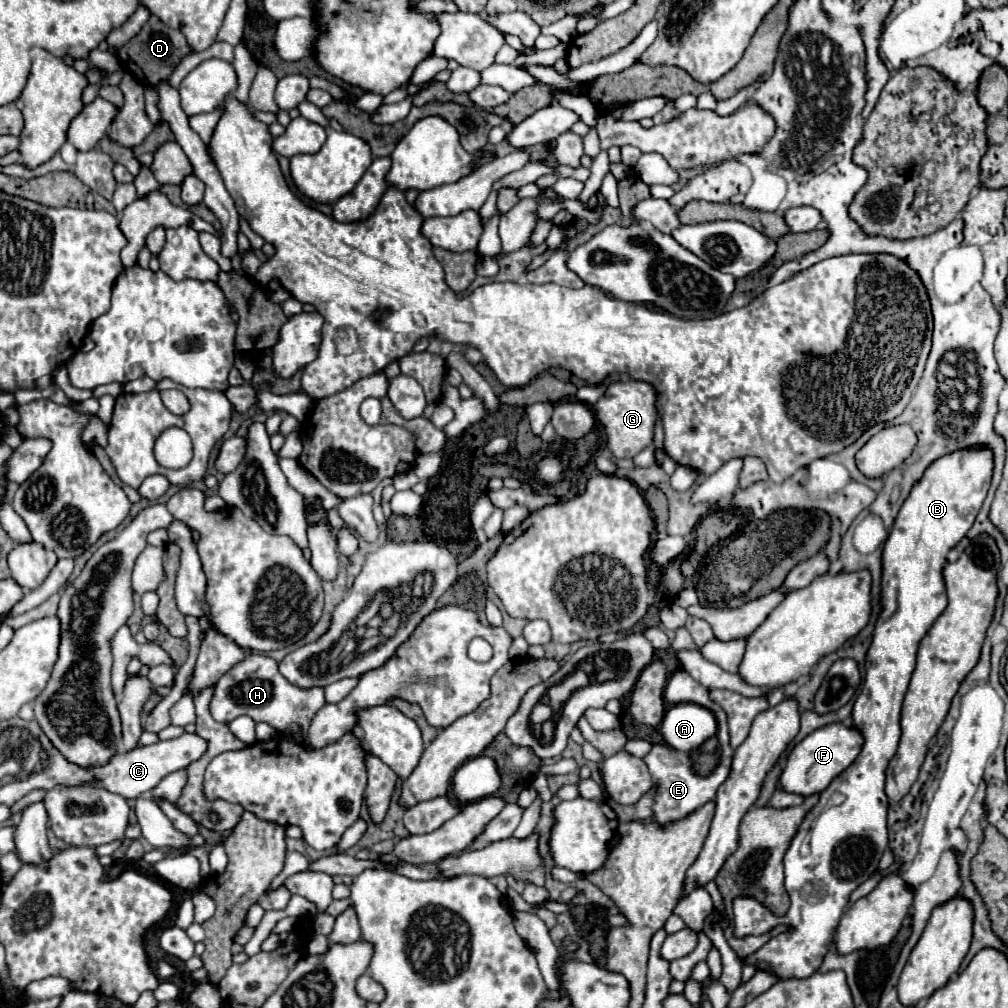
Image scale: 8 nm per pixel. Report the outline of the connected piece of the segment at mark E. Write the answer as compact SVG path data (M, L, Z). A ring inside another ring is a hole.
M722 722L722 728L718 728L716 732L716 738L718 738L718 744L720 744L720 766L716 768L716 772L712 776L698 776L690 770L690 764L680 760L680 756L646 756L644 762L652 774L652 784L656 786L656 792L652 796L652 804L650 804L650 810L652 810L652 816L648 820L638 820L640 824L646 824L646 822L654 822L662 828L666 828L668 824L674 824L682 818L686 818L688 814L692 814L694 810L698 810L700 806L704 806L706 802L714 800L716 796L716 790L720 788L720 784L728 778L728 772L730 772L730 762L732 762L732 756L734 756L734 750L730 748L730 742L728 742L728 732L726 732L726 726Z

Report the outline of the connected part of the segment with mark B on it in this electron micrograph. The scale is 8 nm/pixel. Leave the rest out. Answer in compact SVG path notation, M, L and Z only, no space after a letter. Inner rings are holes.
M958 450L952 454L946 454L942 458L938 458L922 476L922 480L912 488L910 496L906 498L906 502L902 504L896 522L892 526L892 534L888 536L886 544L884 544L884 554L882 554L882 590L880 590L880 616L874 624L874 632L872 632L872 644L866 652L866 676L862 682L862 690L854 702L852 708L852 726L858 728L862 732L862 750L858 754L858 758L840 774L836 776L830 786L820 794L818 804L806 814L804 822L800 824L796 836L790 842L790 848L784 854L784 876L786 876L786 892L790 896L790 910L786 916L774 916L770 910L760 910L760 902L754 898L738 898L734 902L734 936L736 938L744 938L744 936L760 936L770 932L779 923L772 923L772 920L786 920L784 924L790 924L790 930L772 938L768 944L764 944L758 952L754 952L752 956L748 956L744 960L744 964L754 964L756 970L762 972L770 972L774 974L778 980L788 980L788 978L806 979L812 976L820 964L822 958L826 956L830 944L832 944L832 936L834 936L834 928L840 920L840 916L846 910L848 898L850 894L862 884L866 882L878 868L878 862L888 846L888 830L886 830L886 812L888 812L888 798L884 794L884 778L886 778L886 766L890 762L890 758L896 752L898 740L900 740L900 708L902 708L902 700L904 694L908 690L908 682L910 676L914 672L916 666L916 650L920 640L924 638L924 634L930 630L930 626L934 624L934 620L944 612L946 608L946 588L944 588L944 578L942 578L942 568L946 566L946 554L950 548L954 548L970 530L970 526L976 520L976 514L986 498L988 486L990 486L990 478L992 478L992 452L990 450ZM840 790L846 800L840 804L840 818L836 816L826 816L828 824L846 824L844 830L838 828L836 836L832 836L832 846L828 846L828 850L824 848L814 848L802 856L800 854L800 844L806 838L806 834L810 832L812 824L816 824L816 820L820 818L822 812L826 812L826 802L830 798L832 792Z

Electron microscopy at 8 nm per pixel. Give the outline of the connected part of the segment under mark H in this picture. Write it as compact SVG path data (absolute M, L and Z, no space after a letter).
M248 654L242 662L238 662L230 672L226 672L216 682L214 696L210 700L210 712L218 722L224 724L246 714L254 722L270 724L276 732L284 736L294 736L296 740L304 740L310 720L324 704L326 704L324 688L300 690L278 672L278 664L272 658L264 654Z

